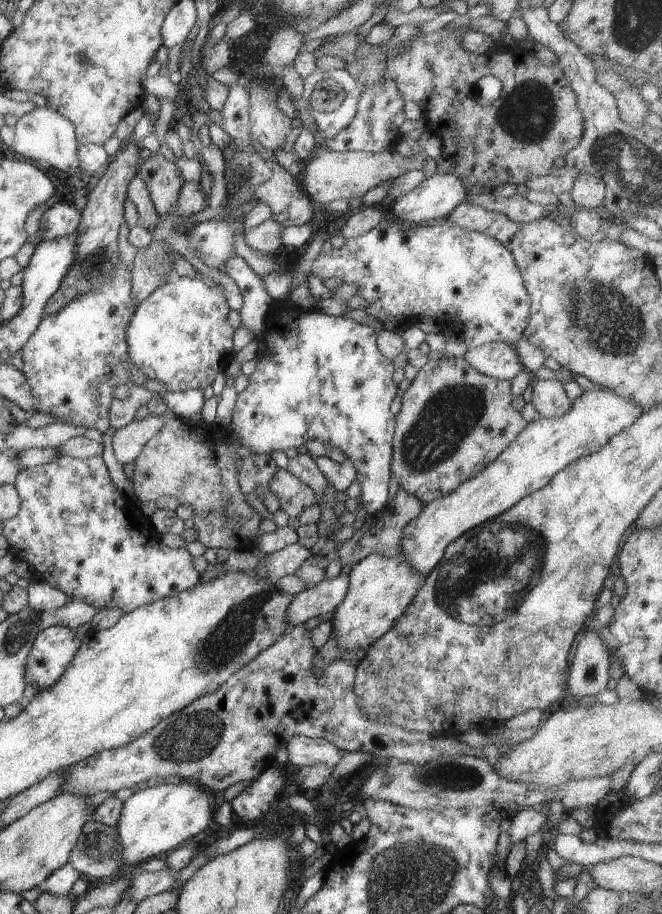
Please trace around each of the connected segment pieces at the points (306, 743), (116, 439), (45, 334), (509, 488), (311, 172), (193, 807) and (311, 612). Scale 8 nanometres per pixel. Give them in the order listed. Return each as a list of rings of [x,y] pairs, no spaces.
[[[296,735],[285,746],[288,750],[288,767],[307,767],[327,764],[331,769],[340,762],[343,751],[330,741]]]
[[[168,410],[162,416],[149,414],[143,420],[134,419],[130,424],[116,430],[112,442],[117,462],[123,465],[135,461],[146,442],[174,417]]]
[[[119,262],[107,275],[98,289],[70,301],[60,312],[45,315],[34,334],[22,347],[24,367],[22,372],[31,386],[37,400],[36,412],[52,414],[64,418],[66,423],[75,427],[98,429],[103,433],[111,426],[109,406],[114,400],[113,392],[117,386],[132,384],[142,386],[147,376],[135,364],[132,364],[126,342],[126,327],[136,306],[133,304],[132,276],[133,271]]]
[[[595,386],[590,392],[571,401],[571,408],[558,418],[541,417],[527,427],[514,439],[514,442],[498,458],[486,465],[470,480],[463,482],[454,492],[429,502],[423,506],[422,512],[408,522],[402,529],[401,552],[409,561],[409,565],[423,577],[427,577],[432,569],[438,566],[444,556],[446,547],[461,534],[495,519],[503,512],[510,510],[519,500],[546,486],[565,466],[571,462],[598,452],[613,436],[628,428],[644,412],[642,408],[631,400],[623,399],[606,387]]]
[[[320,144],[314,156],[305,162],[299,182],[304,192],[310,197],[317,207],[328,204],[333,200],[344,200],[344,198],[360,198],[368,190],[394,180],[408,171],[422,171],[424,160],[428,156],[424,150],[420,150],[418,155],[403,157],[394,149],[384,149],[380,152],[369,153],[366,151],[333,151]]]
[[[170,780],[130,796],[123,803],[116,826],[123,846],[123,872],[140,867],[144,861],[165,856],[178,848],[184,840],[190,840],[206,830],[210,820],[214,818],[213,812],[219,802],[219,795],[186,780]]]
[[[330,573],[321,583],[294,594],[285,616],[288,630],[304,625],[310,618],[333,612],[346,596],[348,587],[349,575]]]

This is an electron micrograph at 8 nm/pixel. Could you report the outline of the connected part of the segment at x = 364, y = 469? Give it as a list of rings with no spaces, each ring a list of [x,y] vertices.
[[[274,300],[271,304],[272,312],[266,322],[266,330],[260,336],[259,348],[257,350],[256,368],[249,377],[248,386],[237,394],[237,400],[233,409],[232,421],[229,424],[236,438],[247,446],[252,453],[261,455],[270,455],[272,452],[285,451],[287,448],[296,448],[302,450],[308,440],[316,439],[326,444],[329,449],[340,448],[347,459],[354,465],[356,469],[356,478],[361,486],[360,498],[365,504],[366,512],[375,515],[382,508],[386,508],[386,501],[390,500],[388,496],[388,482],[391,476],[391,462],[393,455],[393,436],[395,435],[396,415],[390,410],[392,400],[398,394],[398,386],[393,381],[394,366],[392,360],[386,358],[377,347],[377,332],[368,325],[362,325],[349,317],[335,317],[327,315],[316,308],[309,311],[298,312],[288,301]]]

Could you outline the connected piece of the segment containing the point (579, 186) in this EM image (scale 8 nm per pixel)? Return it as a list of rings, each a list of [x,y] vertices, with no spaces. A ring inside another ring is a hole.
[[[578,175],[571,190],[575,208],[594,209],[603,212],[605,206],[605,184],[597,176]]]

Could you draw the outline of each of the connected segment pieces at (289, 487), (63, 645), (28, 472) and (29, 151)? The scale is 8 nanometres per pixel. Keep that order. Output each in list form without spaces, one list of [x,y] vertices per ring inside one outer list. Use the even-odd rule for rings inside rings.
[[[278,469],[269,489],[278,497],[280,508],[288,516],[298,516],[302,510],[316,503],[313,490],[296,478],[288,469]]]
[[[52,625],[37,634],[34,639],[25,670],[26,682],[34,683],[39,690],[51,687],[63,674],[80,646],[82,636],[74,636],[71,629]]]
[[[60,455],[52,462],[31,469],[22,469],[13,484],[21,500],[21,507],[15,517],[3,522],[3,535],[9,542],[11,552],[16,558],[25,560],[33,568],[36,578],[47,582],[52,588],[57,588],[66,594],[69,599],[83,599],[86,604],[95,609],[120,609],[123,613],[132,612],[135,608],[153,603],[154,601],[171,597],[179,592],[195,587],[201,580],[201,573],[194,566],[193,557],[186,549],[173,549],[164,546],[160,542],[156,530],[151,525],[149,517],[141,511],[141,504],[138,499],[126,497],[112,482],[109,470],[102,457],[89,459],[77,459],[68,455]]]
[[[38,107],[29,113],[26,113],[23,117],[20,117],[17,123],[13,126],[15,130],[15,154],[19,154],[24,160],[31,161],[32,164],[37,166],[44,166],[49,168],[52,166],[54,170],[60,170],[60,172],[66,172],[72,176],[80,173],[84,173],[80,168],[80,161],[78,158],[78,147],[75,126],[65,116],[62,116],[59,112],[56,112],[50,107]]]

